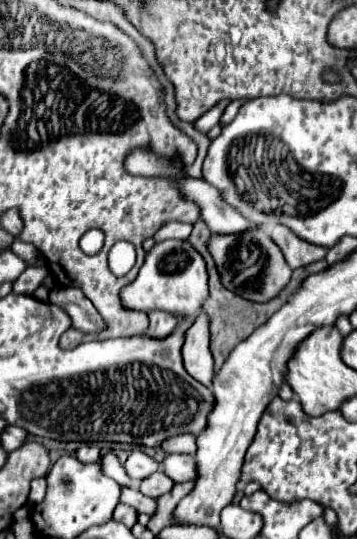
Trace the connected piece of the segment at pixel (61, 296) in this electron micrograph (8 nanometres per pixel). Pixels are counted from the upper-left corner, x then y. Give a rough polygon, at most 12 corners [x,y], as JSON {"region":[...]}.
{"region":[[77,286],[51,289],[49,302],[63,306],[73,328],[99,332],[105,322]]}

